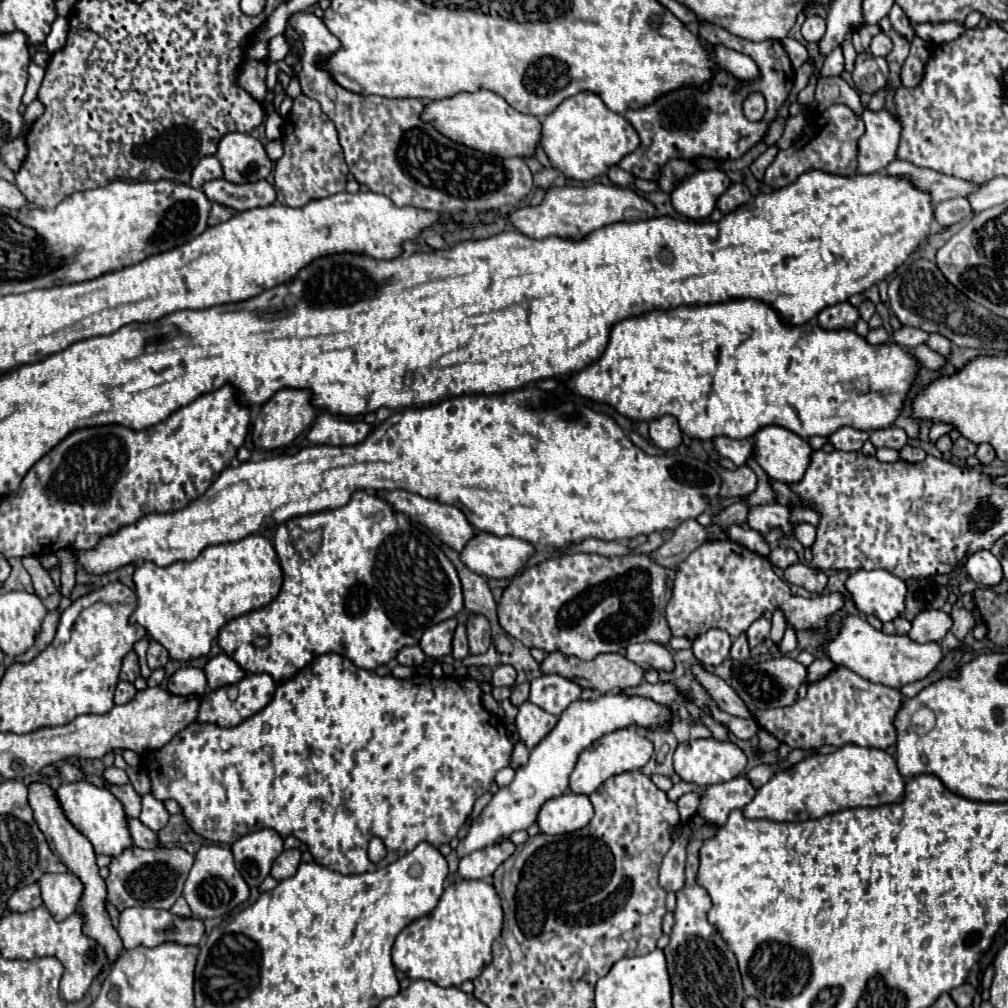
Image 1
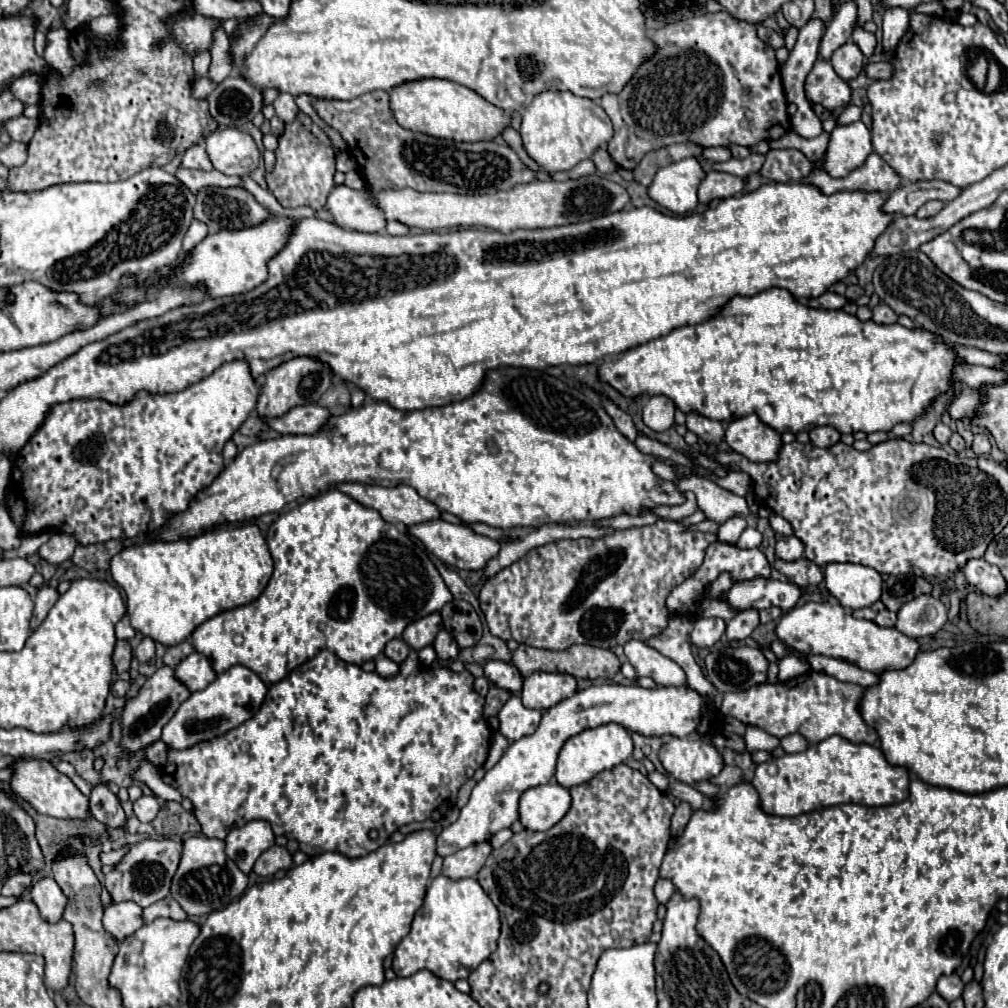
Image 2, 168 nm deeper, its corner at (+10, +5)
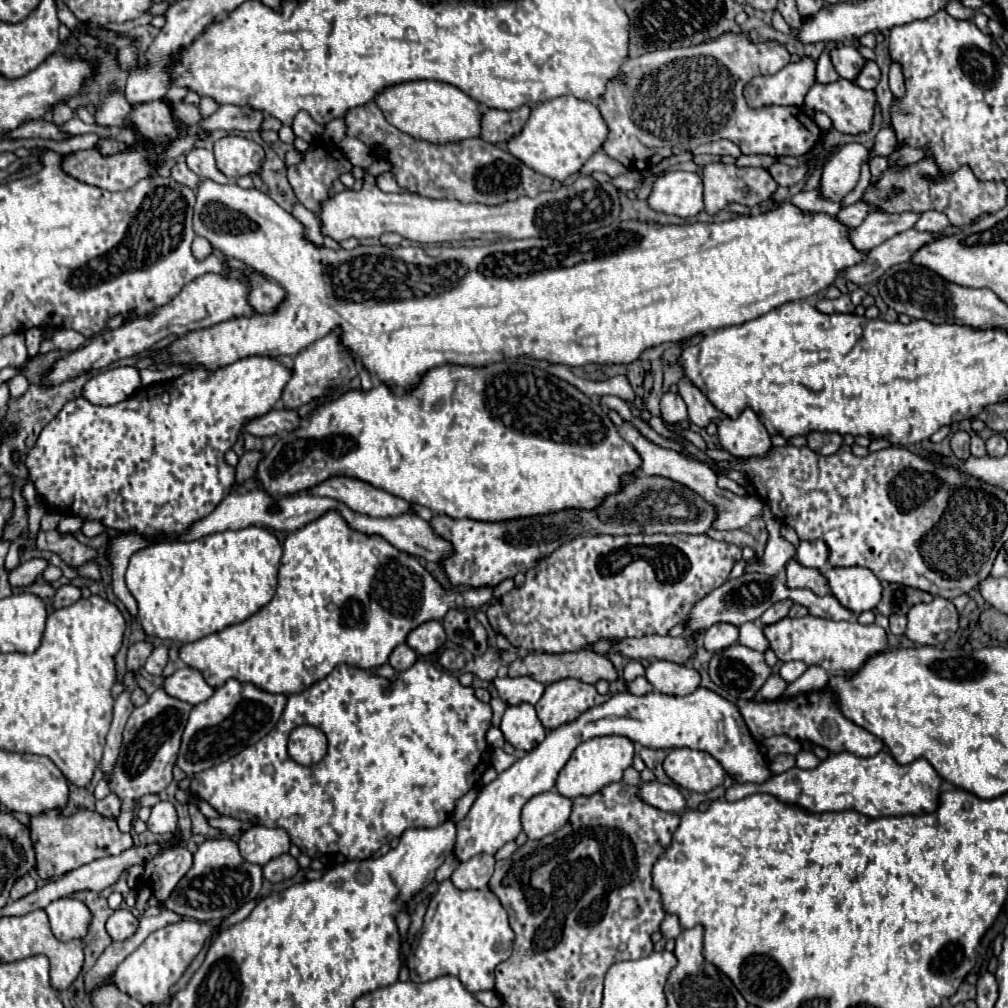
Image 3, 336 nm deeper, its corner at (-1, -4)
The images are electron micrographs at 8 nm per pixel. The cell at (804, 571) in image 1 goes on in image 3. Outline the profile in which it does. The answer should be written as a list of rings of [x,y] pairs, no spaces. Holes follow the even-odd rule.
[[[797,559],[787,563],[787,585],[789,589],[811,589],[815,595],[829,595],[831,589],[819,569],[799,565]]]

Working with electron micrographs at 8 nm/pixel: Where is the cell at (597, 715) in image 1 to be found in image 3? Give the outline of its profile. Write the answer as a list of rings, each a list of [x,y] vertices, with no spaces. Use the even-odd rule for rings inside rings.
[[[697,687],[691,695],[685,697],[663,695],[657,691],[651,691],[641,697],[631,695],[627,691],[617,693],[607,703],[585,711],[577,721],[565,723],[549,731],[543,743],[525,753],[525,757],[517,759],[507,771],[499,773],[495,781],[491,781],[479,791],[471,811],[457,823],[455,857],[459,861],[467,861],[481,853],[495,855],[499,847],[509,841],[515,841],[515,837],[521,833],[519,817],[523,805],[531,797],[553,789],[559,771],[581,741],[605,735],[627,737],[633,743],[641,743],[643,747],[651,749],[691,747],[707,751],[721,763],[721,767],[733,779],[737,779],[737,783],[765,783],[773,777],[769,763],[759,751],[757,741],[749,733],[737,705],[723,699],[715,691]]]

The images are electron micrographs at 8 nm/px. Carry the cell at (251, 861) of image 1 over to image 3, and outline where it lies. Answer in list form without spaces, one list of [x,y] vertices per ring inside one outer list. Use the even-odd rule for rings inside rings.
[[[255,825],[239,837],[239,849],[243,859],[257,865],[265,865],[271,859],[287,853],[289,845],[289,835],[285,833],[285,829],[279,827],[269,829],[263,825]]]

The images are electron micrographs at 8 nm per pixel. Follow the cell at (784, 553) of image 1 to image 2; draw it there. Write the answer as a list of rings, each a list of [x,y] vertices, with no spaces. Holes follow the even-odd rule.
[[[796,536],[780,538],[776,542],[776,558],[780,558],[780,560],[792,562],[792,560],[802,558],[802,554],[804,554],[804,546],[802,546],[802,542]]]

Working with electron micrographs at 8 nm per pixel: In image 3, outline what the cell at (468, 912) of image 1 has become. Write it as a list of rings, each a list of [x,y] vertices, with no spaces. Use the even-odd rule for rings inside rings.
[[[445,879],[429,901],[423,927],[411,943],[407,959],[411,981],[425,983],[441,975],[455,975],[471,993],[491,991],[495,987],[495,967],[511,957],[513,939],[507,913],[489,889],[459,891],[451,879]]]

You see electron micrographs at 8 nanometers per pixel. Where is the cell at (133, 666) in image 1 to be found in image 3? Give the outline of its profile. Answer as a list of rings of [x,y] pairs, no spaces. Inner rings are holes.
[[[139,641],[139,643],[133,643],[127,651],[127,669],[129,671],[137,671],[145,665],[149,653],[153,651],[153,643],[151,641]]]

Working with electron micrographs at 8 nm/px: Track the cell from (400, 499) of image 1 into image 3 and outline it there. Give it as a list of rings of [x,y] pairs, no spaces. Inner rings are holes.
[[[329,477],[327,481],[315,485],[307,493],[319,497],[331,497],[345,503],[349,509],[369,515],[369,517],[397,517],[411,513],[409,503],[401,497],[395,497],[383,489],[377,489],[361,479],[353,477]]]

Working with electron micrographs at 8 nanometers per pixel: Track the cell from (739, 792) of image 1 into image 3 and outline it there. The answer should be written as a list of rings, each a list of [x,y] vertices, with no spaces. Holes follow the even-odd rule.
[[[659,781],[639,783],[637,795],[647,805],[661,809],[661,811],[667,811],[667,813],[679,813],[679,811],[685,809],[685,797],[673,785],[665,785],[665,783],[659,783]]]

